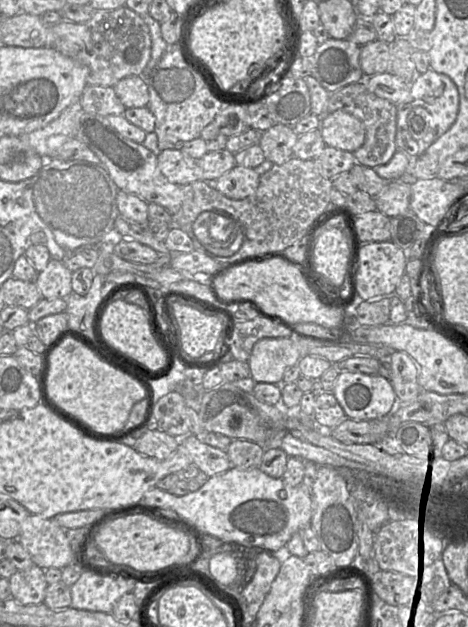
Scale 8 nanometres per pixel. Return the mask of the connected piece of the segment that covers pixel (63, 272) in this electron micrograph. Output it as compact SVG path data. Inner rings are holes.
M52 258L46 268L37 274L34 281L42 298L67 299L72 293L72 272L59 258Z

